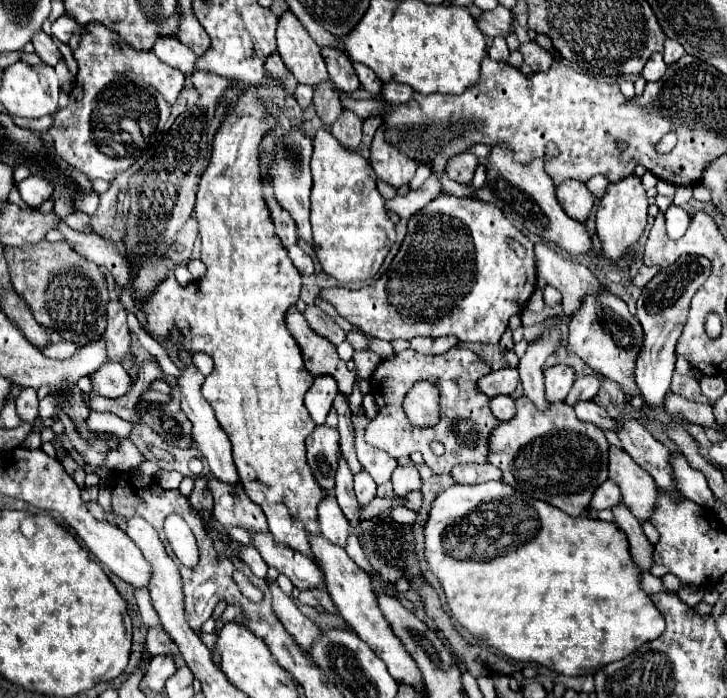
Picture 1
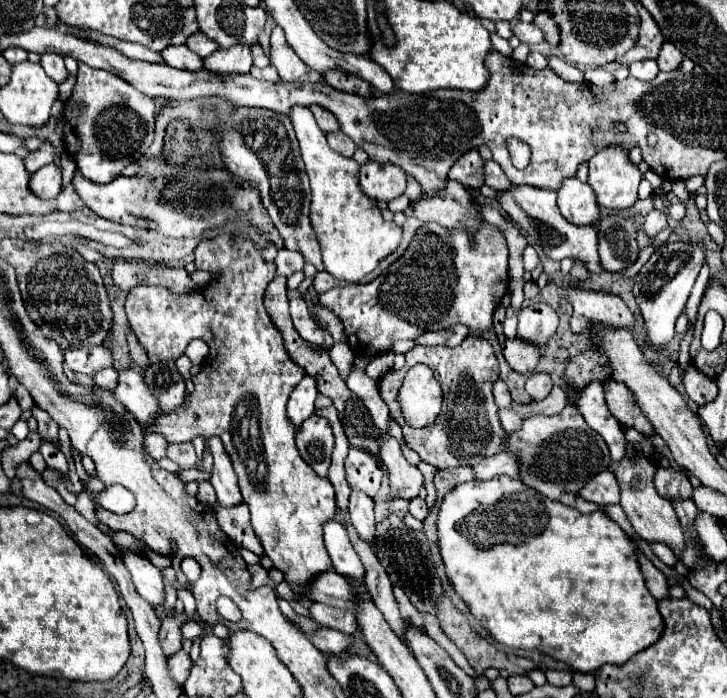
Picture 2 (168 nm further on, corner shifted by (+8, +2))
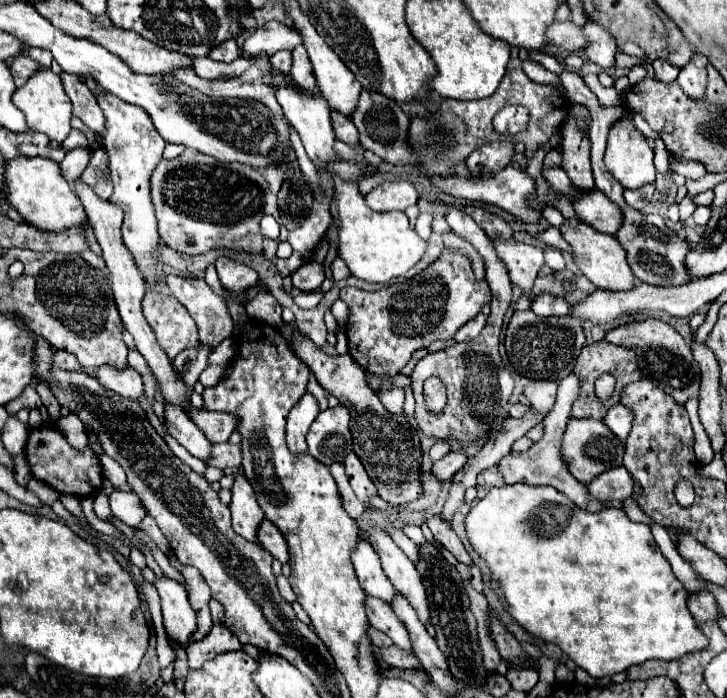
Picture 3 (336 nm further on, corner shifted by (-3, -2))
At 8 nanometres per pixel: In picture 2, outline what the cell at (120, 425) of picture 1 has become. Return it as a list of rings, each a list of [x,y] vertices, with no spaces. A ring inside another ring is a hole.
[[[221,233],[213,239],[205,239],[195,249],[195,267],[207,269],[213,275],[209,287],[199,287],[189,293],[173,293],[165,287],[157,285],[137,285],[127,293],[125,311],[131,319],[131,329],[139,341],[139,345],[147,351],[149,363],[179,359],[185,347],[193,339],[201,339],[209,345],[209,355],[203,363],[201,373],[193,377],[195,389],[191,393],[191,403],[187,409],[179,407],[171,415],[163,415],[153,425],[141,425],[143,437],[159,433],[169,443],[191,441],[195,435],[221,437],[225,451],[229,453],[243,501],[249,505],[253,531],[259,537],[265,555],[273,561],[273,565],[285,573],[285,581],[293,589],[303,589],[307,581],[319,573],[331,569],[331,559],[323,545],[321,523],[331,519],[337,511],[333,485],[329,479],[321,479],[315,471],[301,459],[295,447],[295,427],[287,417],[287,401],[293,387],[305,377],[305,371],[289,359],[283,337],[273,325],[269,313],[263,305],[263,295],[267,285],[273,281],[275,263],[267,263],[257,249],[255,241],[243,235],[227,235]]]

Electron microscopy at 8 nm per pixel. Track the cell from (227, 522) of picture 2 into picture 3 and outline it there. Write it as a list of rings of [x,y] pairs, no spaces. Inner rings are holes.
[[[264,519],[264,523],[260,525],[260,531],[258,531],[258,541],[260,545],[278,561],[282,563],[288,563],[290,555],[288,555],[288,543],[284,541],[282,533],[278,527],[274,527],[268,519]]]

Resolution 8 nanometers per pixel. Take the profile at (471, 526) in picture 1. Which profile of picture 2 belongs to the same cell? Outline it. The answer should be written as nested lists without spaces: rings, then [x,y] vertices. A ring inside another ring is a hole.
[[[495,477],[489,481],[467,481],[467,483],[455,485],[453,489],[449,489],[445,493],[441,507],[439,507],[439,515],[437,515],[437,541],[439,541],[439,553],[443,559],[447,577],[453,583],[455,593],[467,603],[471,615],[477,621],[483,621],[487,631],[491,633],[491,637],[497,643],[501,643],[503,647],[519,649],[519,647],[523,647],[523,643],[529,643],[529,645],[541,649],[543,653],[551,655],[553,659],[567,663],[573,671],[591,673],[591,671],[603,667],[605,663],[617,665],[617,663],[629,661],[637,651],[655,643],[655,639],[659,639],[659,635],[663,631],[663,619],[661,619],[661,613],[657,611],[657,599],[653,595],[649,595],[649,591],[643,583],[645,579],[637,567],[637,555],[635,555],[635,547],[633,547],[631,539],[601,509],[581,515],[579,511],[573,511],[571,507],[565,507],[563,503],[551,503],[551,499],[537,495],[537,491],[533,491],[531,487],[525,487],[519,479],[513,479],[513,477]]]

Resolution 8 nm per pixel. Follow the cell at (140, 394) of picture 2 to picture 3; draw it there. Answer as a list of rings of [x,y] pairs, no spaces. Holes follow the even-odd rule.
[[[164,403],[166,407],[166,425],[168,433],[182,445],[186,451],[202,461],[208,461],[212,457],[212,443],[208,437],[198,429],[198,425],[184,415],[184,411],[176,411],[170,403]]]

